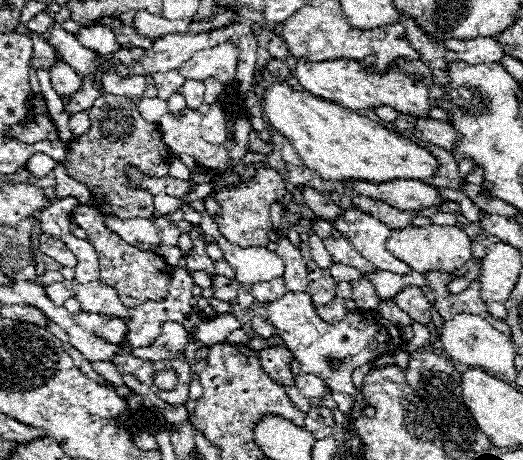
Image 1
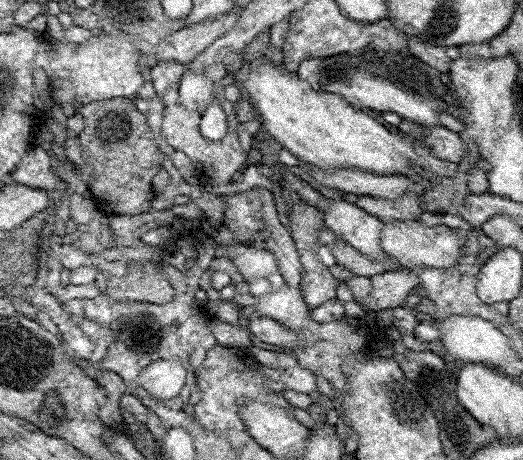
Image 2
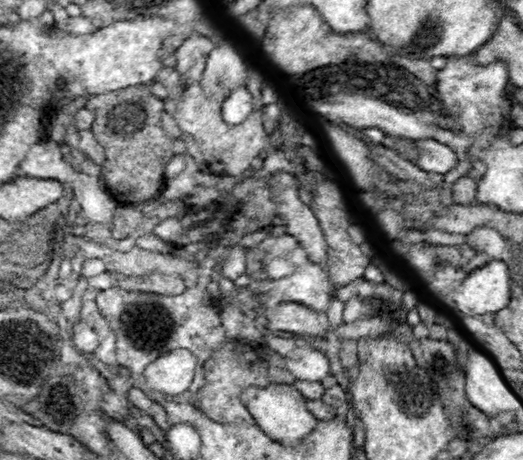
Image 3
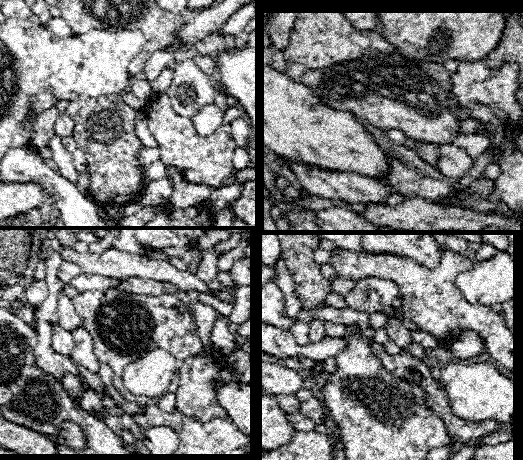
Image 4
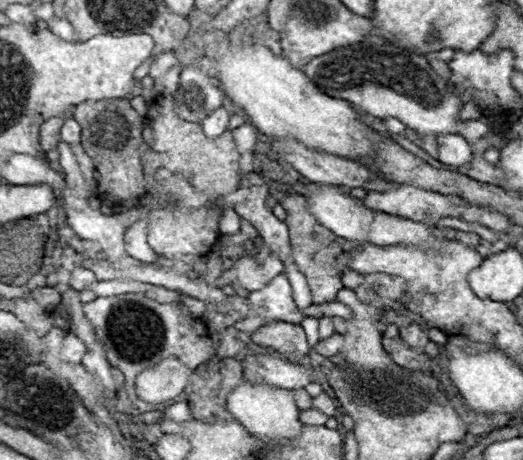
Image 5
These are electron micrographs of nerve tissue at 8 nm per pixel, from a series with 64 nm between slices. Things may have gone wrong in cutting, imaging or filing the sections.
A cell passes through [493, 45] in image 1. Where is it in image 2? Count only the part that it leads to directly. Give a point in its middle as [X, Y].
[483, 51]

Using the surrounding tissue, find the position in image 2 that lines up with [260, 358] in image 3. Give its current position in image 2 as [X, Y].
[247, 368]

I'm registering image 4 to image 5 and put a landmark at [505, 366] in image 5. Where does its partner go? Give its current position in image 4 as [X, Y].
[494, 370]

